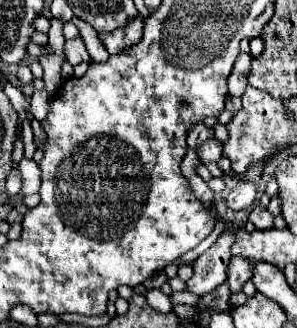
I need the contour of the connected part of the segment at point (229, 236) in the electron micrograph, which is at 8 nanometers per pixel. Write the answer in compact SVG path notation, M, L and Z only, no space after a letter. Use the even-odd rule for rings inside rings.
M237 221L229 223L229 231L225 231L215 245L211 245L195 263L193 277L187 281L187 289L195 295L205 295L219 287L227 279L227 263L231 259L231 245L235 243L235 233L239 229Z

